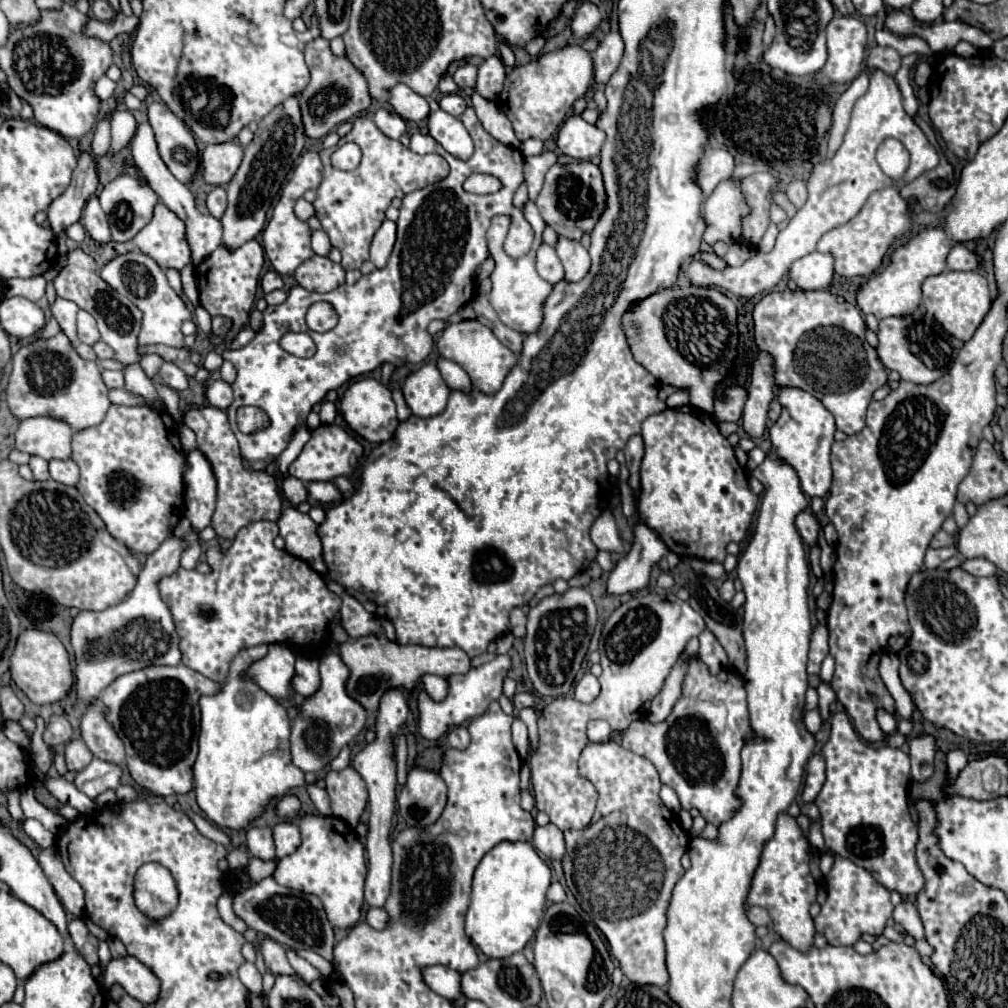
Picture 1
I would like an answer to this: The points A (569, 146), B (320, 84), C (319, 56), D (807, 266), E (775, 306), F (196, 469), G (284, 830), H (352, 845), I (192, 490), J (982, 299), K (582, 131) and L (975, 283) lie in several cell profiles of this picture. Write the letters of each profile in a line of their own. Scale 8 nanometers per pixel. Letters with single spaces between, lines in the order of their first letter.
A K
B C
D
E
F I
G
H
J L

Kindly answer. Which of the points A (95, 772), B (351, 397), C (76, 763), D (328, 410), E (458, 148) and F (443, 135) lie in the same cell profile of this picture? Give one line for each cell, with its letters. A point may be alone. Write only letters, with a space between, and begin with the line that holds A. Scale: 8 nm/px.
A
B
C
D
E F

